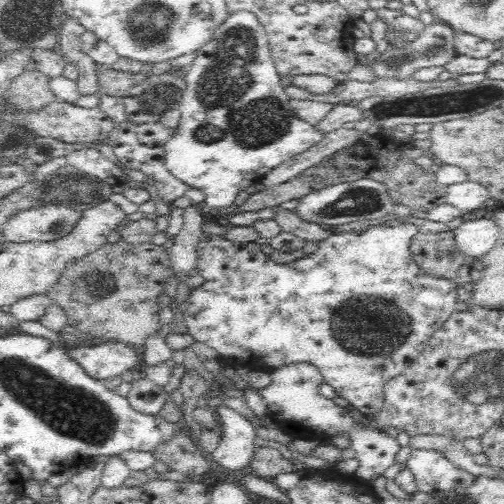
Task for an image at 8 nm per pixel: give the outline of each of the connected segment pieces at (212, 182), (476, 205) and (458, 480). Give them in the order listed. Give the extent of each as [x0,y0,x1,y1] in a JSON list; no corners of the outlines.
[[164,12,326,211],[445,181,491,214],[407,449,476,494]]

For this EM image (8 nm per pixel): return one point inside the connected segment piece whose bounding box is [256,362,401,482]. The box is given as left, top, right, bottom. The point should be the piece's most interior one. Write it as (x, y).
(292, 399)

